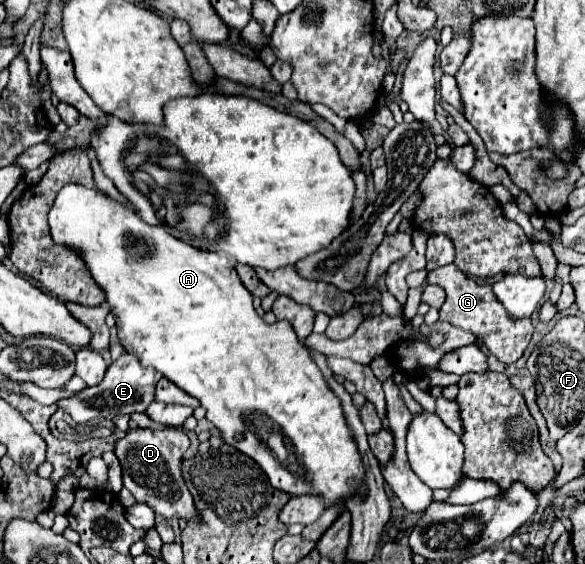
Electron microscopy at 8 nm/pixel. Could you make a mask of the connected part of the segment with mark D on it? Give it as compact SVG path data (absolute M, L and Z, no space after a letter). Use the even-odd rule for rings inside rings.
M130 428L122 440L118 440L114 454L118 456L122 464L122 474L124 474L124 488L132 492L132 496L138 502L152 504L154 512L164 516L164 518L178 518L186 522L200 522L196 504L192 500L192 494L188 492L182 472L180 472L180 462L184 452L188 450L190 440L184 432L178 428L172 430L148 430L148 428Z

